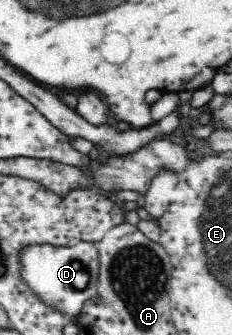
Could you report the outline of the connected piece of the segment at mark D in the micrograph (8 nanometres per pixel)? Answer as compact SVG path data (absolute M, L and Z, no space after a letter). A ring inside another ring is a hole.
M77 241L67 247L31 244L20 253L22 278L41 301L59 308L69 319L77 317L89 297L97 295L97 277L100 272L98 255L93 242Z

